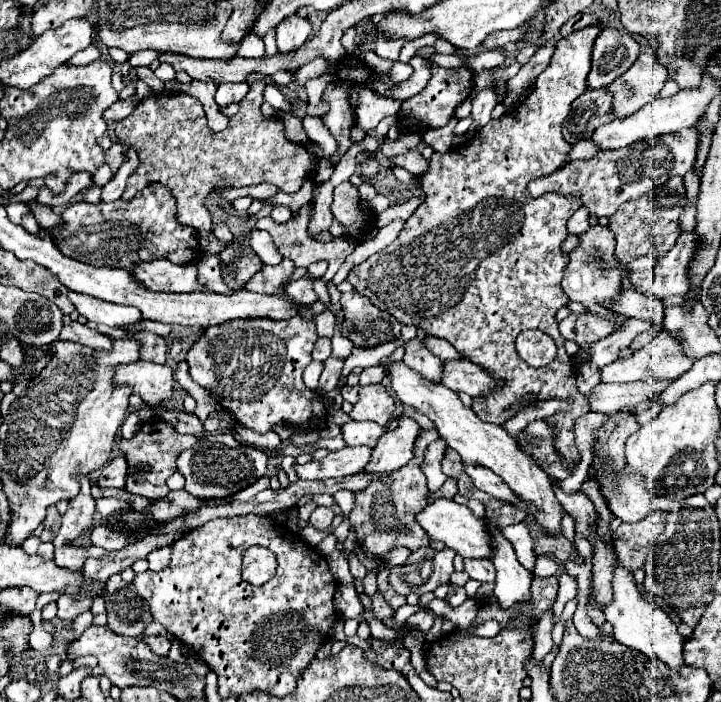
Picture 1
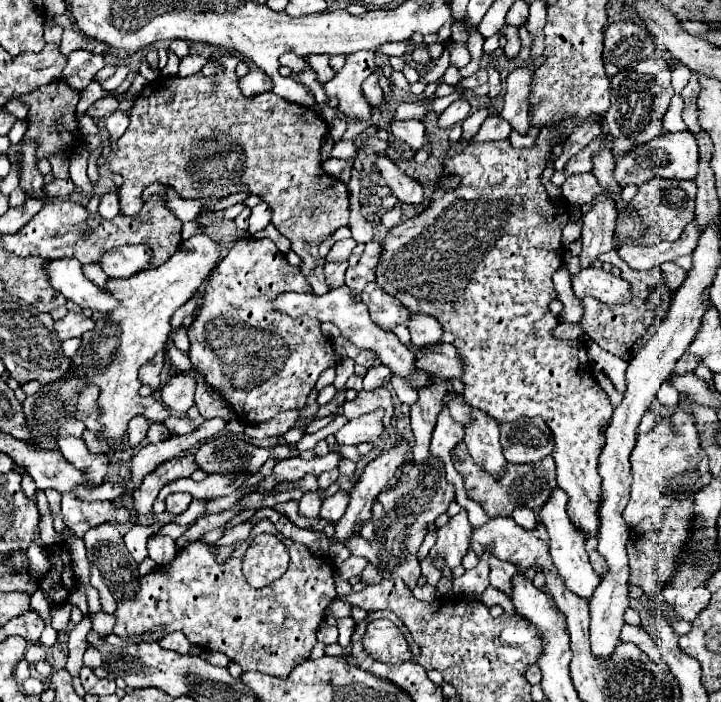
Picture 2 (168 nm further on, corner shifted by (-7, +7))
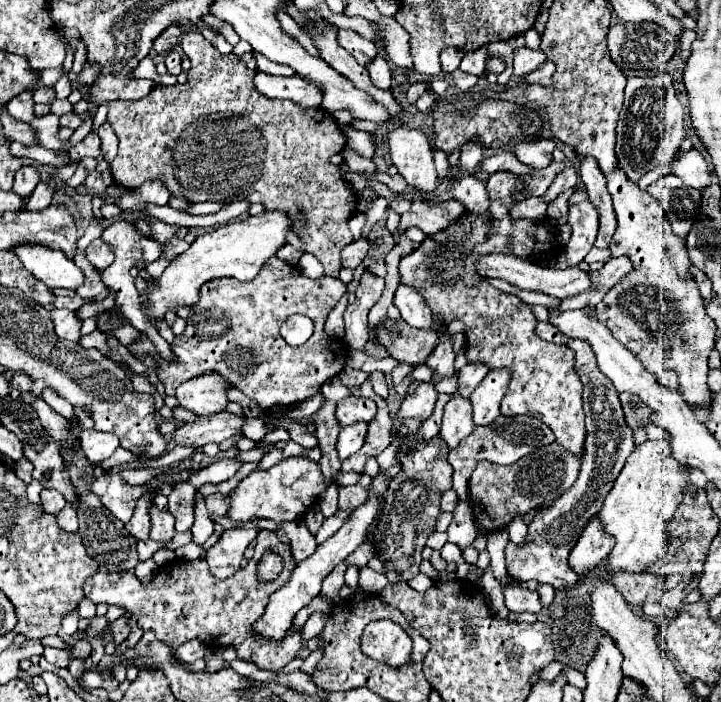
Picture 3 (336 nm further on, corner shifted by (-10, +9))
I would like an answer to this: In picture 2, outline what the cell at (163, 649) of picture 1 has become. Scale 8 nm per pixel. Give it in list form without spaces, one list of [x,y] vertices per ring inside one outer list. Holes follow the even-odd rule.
[[[174,631],[174,633],[164,635],[164,637],[160,639],[160,645],[162,645],[164,649],[172,649],[172,651],[182,653],[182,655],[190,651],[190,643],[188,643],[188,639],[186,639],[180,631]]]

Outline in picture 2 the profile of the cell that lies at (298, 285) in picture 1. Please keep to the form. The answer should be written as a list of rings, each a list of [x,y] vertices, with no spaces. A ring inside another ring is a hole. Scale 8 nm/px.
[[[326,263],[324,265],[324,275],[326,275],[326,283],[330,285],[330,289],[336,289],[340,285],[344,285],[344,273],[346,273],[348,263]]]

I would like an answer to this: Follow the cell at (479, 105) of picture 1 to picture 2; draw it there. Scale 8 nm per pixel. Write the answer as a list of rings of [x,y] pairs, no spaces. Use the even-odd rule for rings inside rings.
[[[480,107],[478,111],[474,111],[472,115],[468,115],[464,121],[462,121],[462,137],[464,139],[470,139],[482,125],[482,121],[488,117],[488,109],[486,107]]]

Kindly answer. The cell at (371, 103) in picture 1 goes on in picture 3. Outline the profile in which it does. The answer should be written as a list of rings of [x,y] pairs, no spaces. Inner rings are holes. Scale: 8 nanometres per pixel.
[[[381,55],[375,57],[375,61],[371,61],[371,65],[367,65],[367,71],[369,71],[369,77],[375,87],[379,87],[379,89],[391,87],[391,69],[389,69],[389,63]]]

